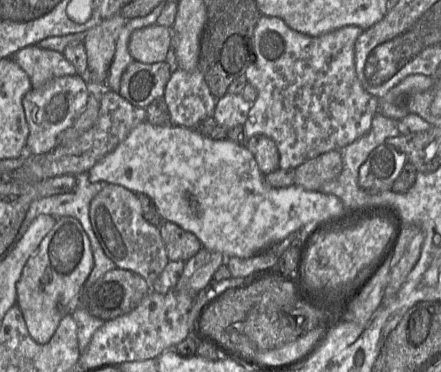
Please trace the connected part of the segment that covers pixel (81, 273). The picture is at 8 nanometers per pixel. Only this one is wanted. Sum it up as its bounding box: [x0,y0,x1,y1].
[16,217,94,344]

